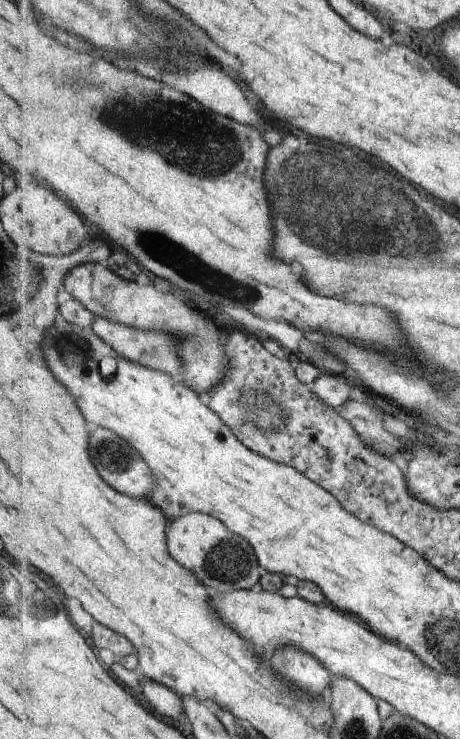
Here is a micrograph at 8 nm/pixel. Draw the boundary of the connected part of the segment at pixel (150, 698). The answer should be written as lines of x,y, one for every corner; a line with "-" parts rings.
142,676
142,694
157,712
176,721
177,716
184,712
183,700
173,689

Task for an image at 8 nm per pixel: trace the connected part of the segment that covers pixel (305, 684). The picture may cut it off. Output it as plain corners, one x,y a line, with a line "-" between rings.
293,645
278,648
271,655
274,667
288,681
293,681
300,689
312,695
329,694
332,674
318,658

